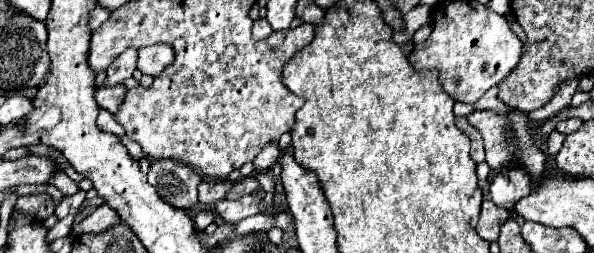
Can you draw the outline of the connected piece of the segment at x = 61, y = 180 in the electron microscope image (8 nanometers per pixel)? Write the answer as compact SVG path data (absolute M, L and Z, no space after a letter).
M55 172L51 178L49 178L49 182L47 184L51 184L51 186L55 186L63 196L71 196L71 194L75 194L79 188L77 188L77 184L69 178L69 176L65 176L65 172Z

